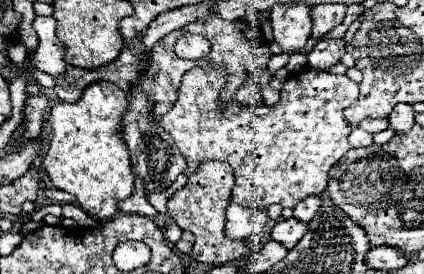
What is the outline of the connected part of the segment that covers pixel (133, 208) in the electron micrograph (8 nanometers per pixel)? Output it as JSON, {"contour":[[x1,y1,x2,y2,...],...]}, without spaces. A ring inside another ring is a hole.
{"contour":[[135,176,135,194,127,200,117,202,117,208,125,214,143,214,143,216,149,216,149,218,155,218,155,214,157,214,157,210,147,200,145,182,141,180,141,176]]}

